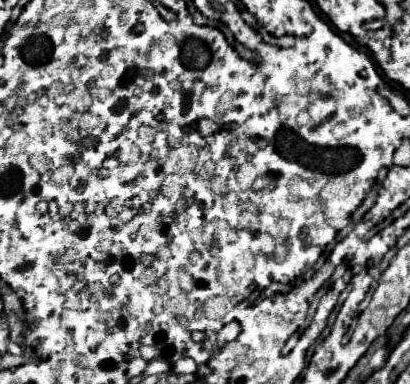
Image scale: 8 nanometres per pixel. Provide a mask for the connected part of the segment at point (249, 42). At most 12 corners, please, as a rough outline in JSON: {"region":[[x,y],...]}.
{"region":[[232,23],[230,31],[242,41],[246,47],[258,53],[260,39],[252,27]]}

